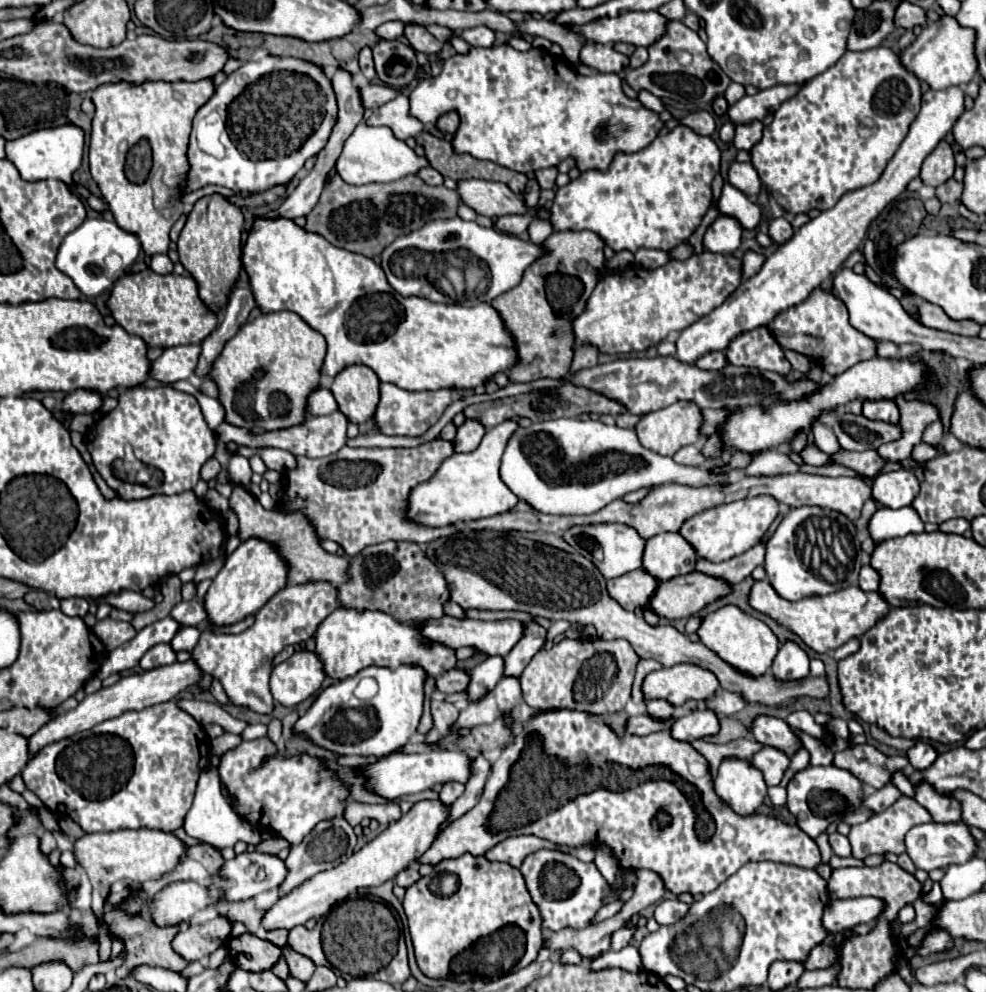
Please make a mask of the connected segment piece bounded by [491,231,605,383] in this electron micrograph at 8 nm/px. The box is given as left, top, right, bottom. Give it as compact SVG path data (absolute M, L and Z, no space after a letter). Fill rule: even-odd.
M557 231L543 245L549 249L547 257L535 261L535 265L523 273L523 279L515 289L491 301L491 307L501 315L501 321L517 349L517 363L507 371L510 381L515 383L543 378L557 379L569 373L575 355L573 319L585 311L603 269L605 241L597 233ZM549 289L557 291L559 295L559 311L553 311L549 305ZM557 355L565 359L549 359Z

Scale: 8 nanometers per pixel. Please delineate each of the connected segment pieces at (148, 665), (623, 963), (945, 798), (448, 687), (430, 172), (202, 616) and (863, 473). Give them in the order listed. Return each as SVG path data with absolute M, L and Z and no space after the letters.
M159 643L155 647L151 647L143 659L141 659L141 669L153 669L159 665L169 665L177 659L177 653L173 651L171 643Z
M629 943L625 949L621 951L607 951L603 953L599 959L595 959L591 963L593 969L603 969L603 967L619 967L619 969L625 969L625 971L643 971L643 959L641 959L641 953L637 949L635 943Z
M927 781L915 785L915 799L931 813L933 821L959 821L961 801L951 793L939 793Z
M455 667L437 679L437 689L445 695L451 695L457 691L465 691L469 687L469 681L471 681L471 673Z
M423 169L423 173L417 173L423 181L427 181L427 185L441 185L443 183L443 175L437 169Z
M193 599L193 601L181 601L173 607L171 617L177 619L183 625L193 625L197 627L199 623L203 623L207 619L207 611L203 607L201 599Z
M839 449L837 453L833 453L829 457L831 457L831 463L853 469L861 479L875 479L879 475L879 471L887 465L887 459L883 459L877 453L877 449L867 449L861 453Z

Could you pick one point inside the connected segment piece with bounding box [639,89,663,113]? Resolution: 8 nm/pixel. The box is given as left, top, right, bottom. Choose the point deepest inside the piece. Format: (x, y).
(648, 99)

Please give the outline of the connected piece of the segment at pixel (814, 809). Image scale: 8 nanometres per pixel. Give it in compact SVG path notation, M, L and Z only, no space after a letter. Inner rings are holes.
M809 765L805 771L799 771L787 785L787 807L797 817L797 825L813 839L833 822L844 821L853 826L869 819L870 816L866 816L867 810L863 807L863 797L865 785L849 771L839 769L835 765Z

